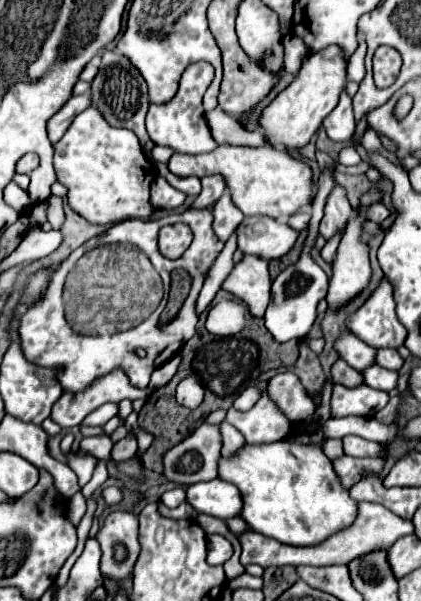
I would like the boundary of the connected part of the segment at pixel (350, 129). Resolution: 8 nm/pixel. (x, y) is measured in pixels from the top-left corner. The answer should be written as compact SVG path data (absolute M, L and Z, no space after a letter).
M343 89L337 107L323 119L323 129L333 141L349 141L355 133L355 117L351 107L351 97Z

